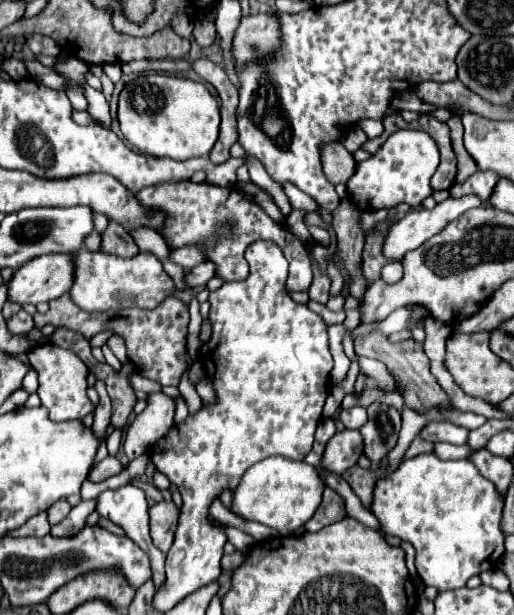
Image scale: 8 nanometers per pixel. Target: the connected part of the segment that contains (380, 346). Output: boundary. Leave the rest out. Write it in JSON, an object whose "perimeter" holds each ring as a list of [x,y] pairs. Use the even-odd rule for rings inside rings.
{"perimeter":[[[375,332],[375,334],[369,334],[367,338],[357,338],[355,352],[359,356],[385,362],[385,366],[389,368],[391,376],[395,378],[395,382],[399,386],[401,396],[405,398],[405,406],[419,410],[419,412],[427,412],[433,406],[449,406],[449,400],[447,400],[443,388],[437,384],[435,376],[429,372],[429,362],[427,362],[427,354],[423,352],[423,344],[417,344],[415,340],[409,340],[403,344],[391,344],[391,342],[387,342],[387,336]]]}

